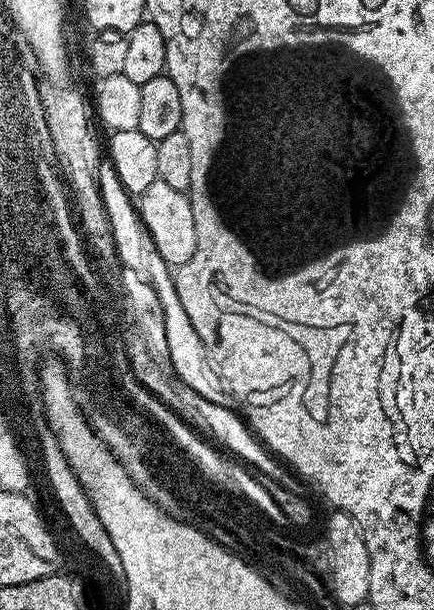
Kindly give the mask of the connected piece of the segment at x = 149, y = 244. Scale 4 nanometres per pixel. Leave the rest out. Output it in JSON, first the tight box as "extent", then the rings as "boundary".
{"extent":[97,159,231,407],"boundary":[[[103,159],[97,171],[97,181],[101,191],[101,198],[106,207],[113,237],[113,249],[116,249],[118,262],[129,272],[145,271],[147,277],[157,292],[156,304],[159,306],[159,321],[165,334],[165,350],[169,353],[170,363],[177,374],[177,380],[189,388],[189,392],[219,404],[220,407],[230,407],[231,398],[224,385],[221,384],[217,372],[209,364],[209,357],[205,353],[199,335],[195,335],[195,327],[191,327],[191,319],[187,319],[187,311],[183,311],[183,303],[179,303],[177,288],[173,282],[170,266],[158,253],[150,233],[141,222],[136,206],[131,204],[131,197],[123,188],[118,173],[108,159]]]}

